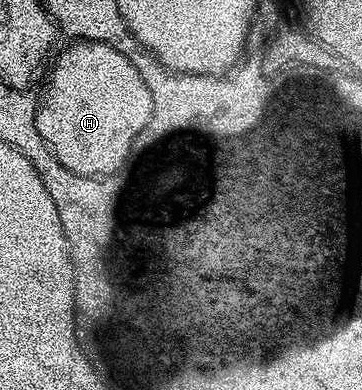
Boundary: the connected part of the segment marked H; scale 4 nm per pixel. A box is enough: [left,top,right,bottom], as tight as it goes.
[36,40,153,177]

